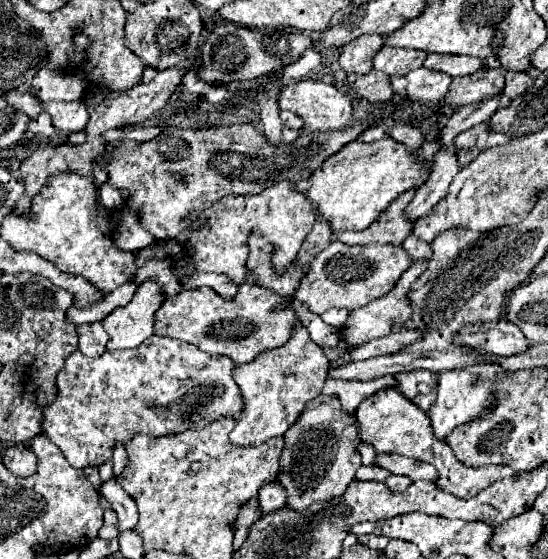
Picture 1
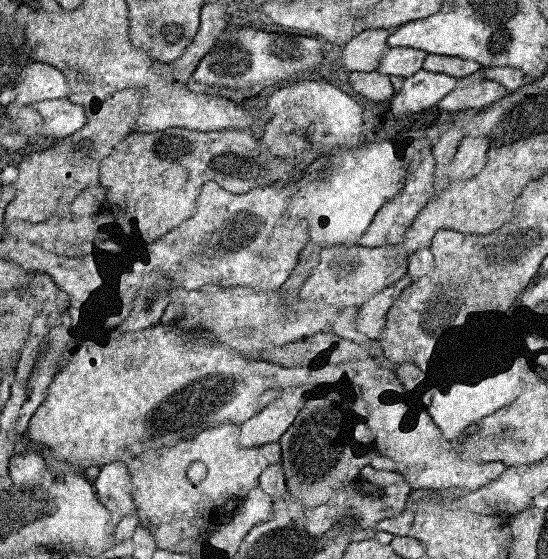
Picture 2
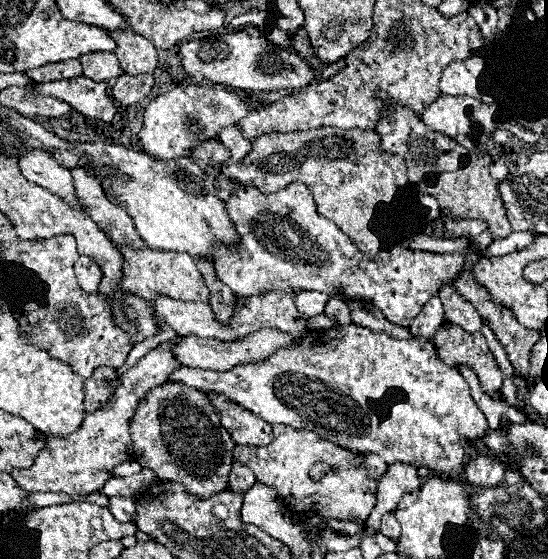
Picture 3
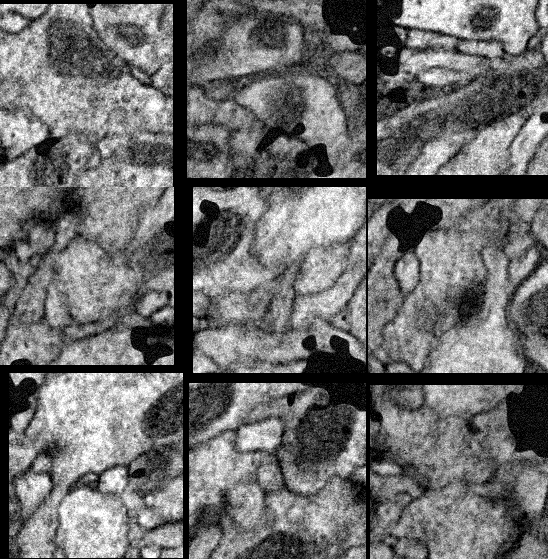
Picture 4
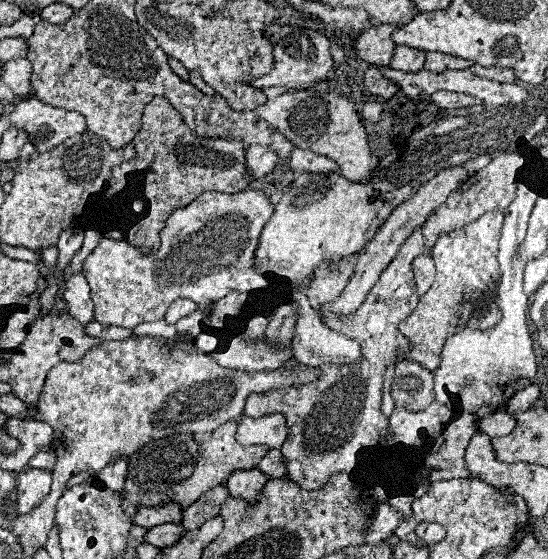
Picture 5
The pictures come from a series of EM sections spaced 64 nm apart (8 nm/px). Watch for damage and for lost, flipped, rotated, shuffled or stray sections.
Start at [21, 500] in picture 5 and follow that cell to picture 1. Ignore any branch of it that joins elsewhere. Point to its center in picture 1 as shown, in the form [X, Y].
[18, 458]

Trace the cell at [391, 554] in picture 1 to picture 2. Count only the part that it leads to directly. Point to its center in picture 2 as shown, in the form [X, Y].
[411, 549]

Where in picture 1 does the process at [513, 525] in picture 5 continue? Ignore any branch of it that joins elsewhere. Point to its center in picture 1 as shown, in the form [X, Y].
[438, 538]

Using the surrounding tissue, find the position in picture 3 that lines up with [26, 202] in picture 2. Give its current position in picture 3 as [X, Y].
[482, 198]

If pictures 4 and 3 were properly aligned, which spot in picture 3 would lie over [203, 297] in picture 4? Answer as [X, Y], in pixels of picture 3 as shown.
[300, 298]

